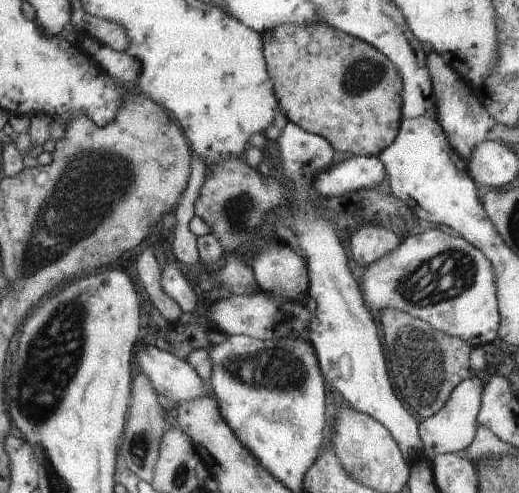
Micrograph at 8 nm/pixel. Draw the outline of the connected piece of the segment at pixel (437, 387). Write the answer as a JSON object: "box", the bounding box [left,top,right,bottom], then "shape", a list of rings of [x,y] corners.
{"box":[379,308,474,419],"shape":[[[384,308],[379,314],[392,381],[404,401],[422,419],[431,418],[442,409],[459,383],[474,376],[469,358],[472,347],[460,337],[434,329],[429,323],[406,312]]]}

